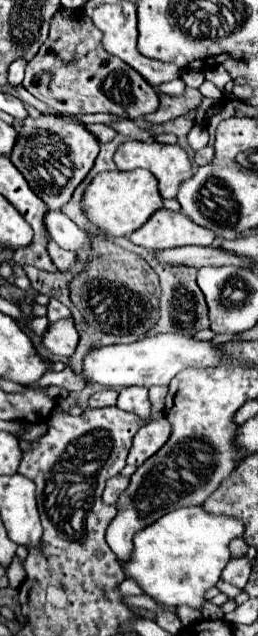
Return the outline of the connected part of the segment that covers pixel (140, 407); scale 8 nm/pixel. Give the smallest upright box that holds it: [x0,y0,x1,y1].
[117,387,151,421]

